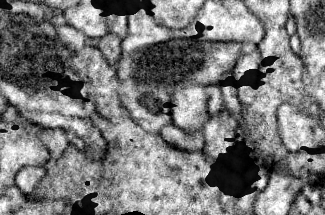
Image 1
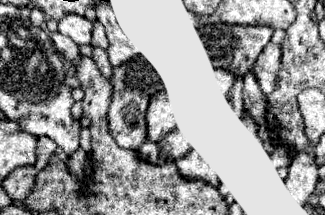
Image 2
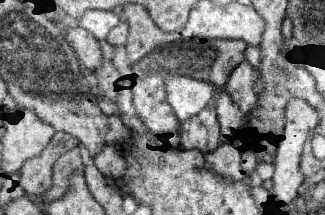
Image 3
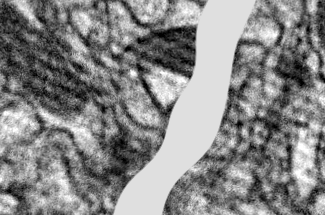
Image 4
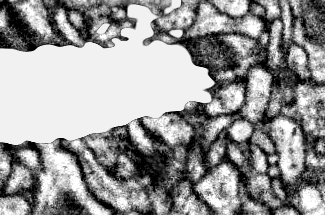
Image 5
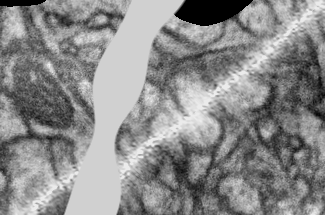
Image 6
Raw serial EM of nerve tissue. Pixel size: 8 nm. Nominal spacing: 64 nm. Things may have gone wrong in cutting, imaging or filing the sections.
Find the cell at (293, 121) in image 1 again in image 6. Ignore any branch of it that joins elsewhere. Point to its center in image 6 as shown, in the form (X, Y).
(297, 121)

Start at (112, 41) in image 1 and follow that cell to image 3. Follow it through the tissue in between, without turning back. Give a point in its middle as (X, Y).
(124, 68)

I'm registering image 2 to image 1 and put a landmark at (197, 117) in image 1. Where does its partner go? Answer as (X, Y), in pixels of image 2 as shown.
(172, 130)

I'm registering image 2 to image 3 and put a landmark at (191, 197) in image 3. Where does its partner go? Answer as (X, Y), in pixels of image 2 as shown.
(164, 211)

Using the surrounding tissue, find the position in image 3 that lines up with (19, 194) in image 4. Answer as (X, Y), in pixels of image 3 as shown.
(33, 199)

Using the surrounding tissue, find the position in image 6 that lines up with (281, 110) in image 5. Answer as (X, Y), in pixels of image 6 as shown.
(309, 106)

